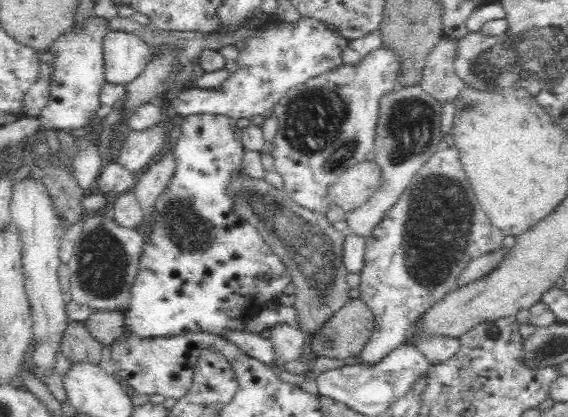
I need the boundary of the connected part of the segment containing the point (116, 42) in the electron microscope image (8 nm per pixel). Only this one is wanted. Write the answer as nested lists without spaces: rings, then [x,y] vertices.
[[[109,31],[102,47],[105,80],[116,85],[136,79],[154,57],[147,43],[125,31]]]

